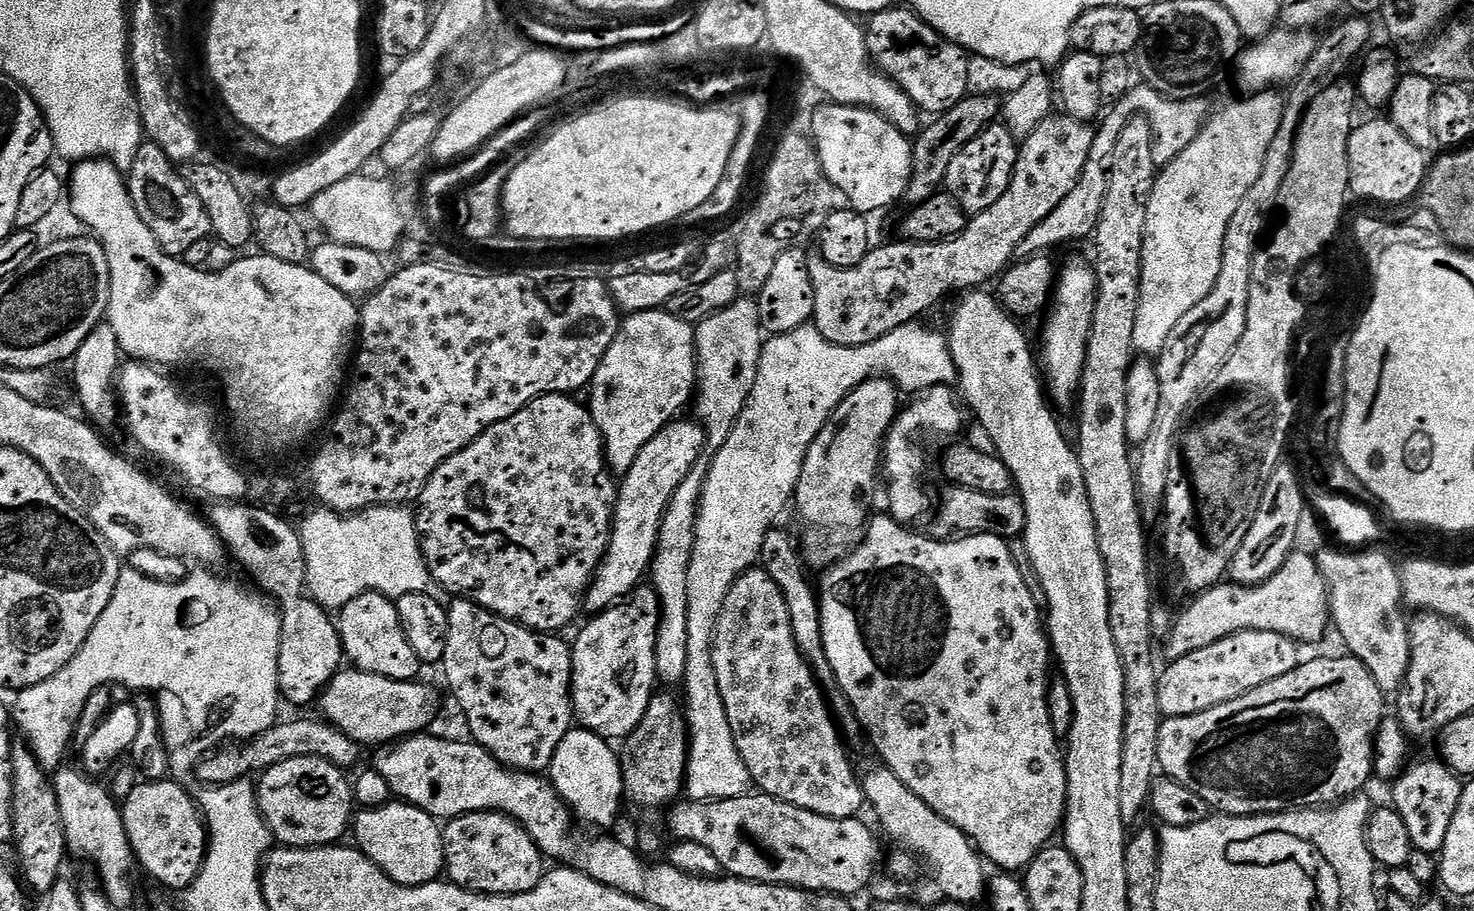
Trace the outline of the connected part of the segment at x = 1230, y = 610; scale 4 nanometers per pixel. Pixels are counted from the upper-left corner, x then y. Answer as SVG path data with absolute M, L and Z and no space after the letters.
M1293 551L1282 570L1266 582L1251 586L1221 582L1199 593L1193 599L1196 601L1180 617L1175 617L1166 634L1168 641L1162 644L1163 655L1165 652L1169 661L1186 658L1186 654L1202 650L1202 646L1214 646L1214 642L1246 630L1282 634L1301 645L1318 643L1330 628L1330 585L1316 565L1316 556L1300 551Z

